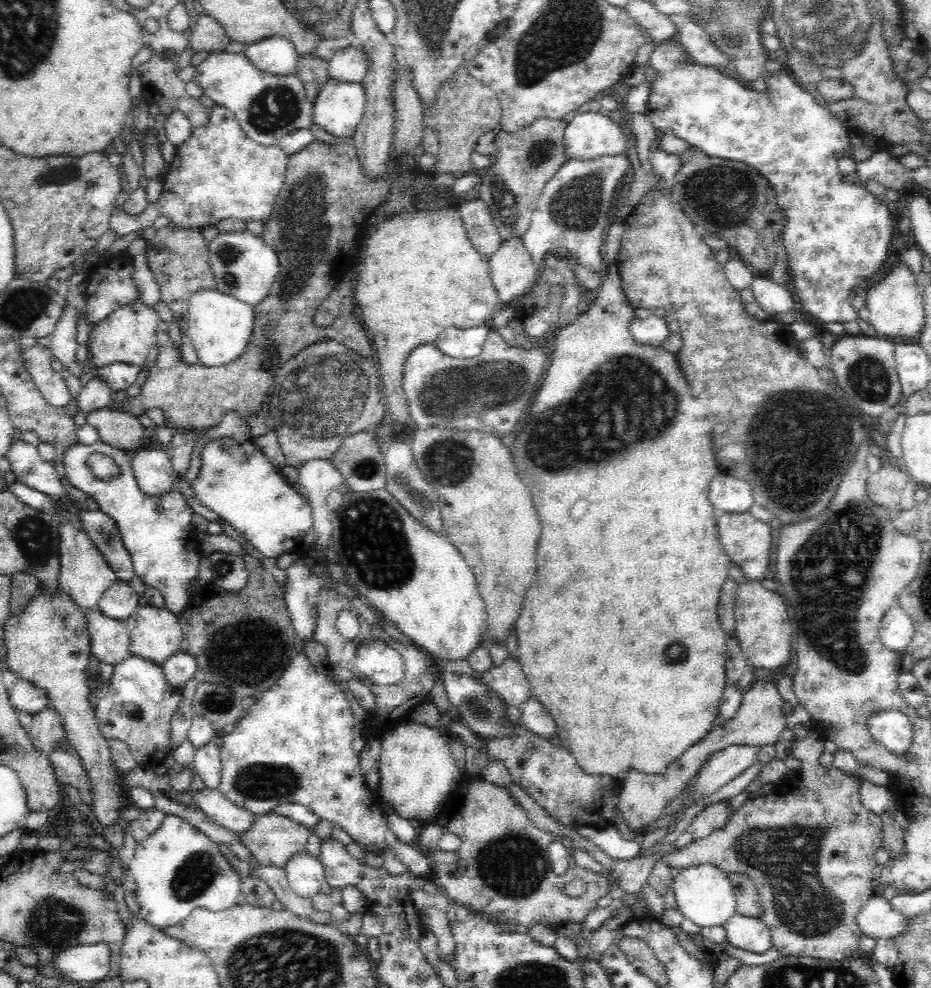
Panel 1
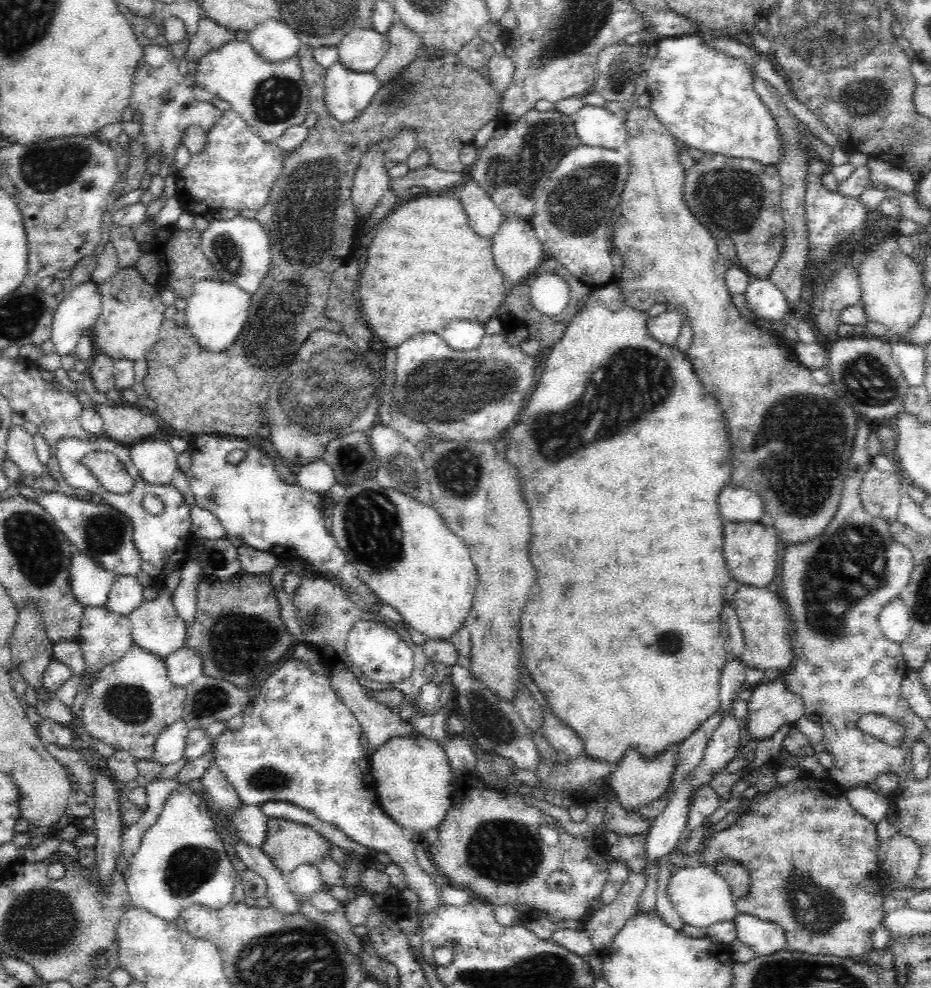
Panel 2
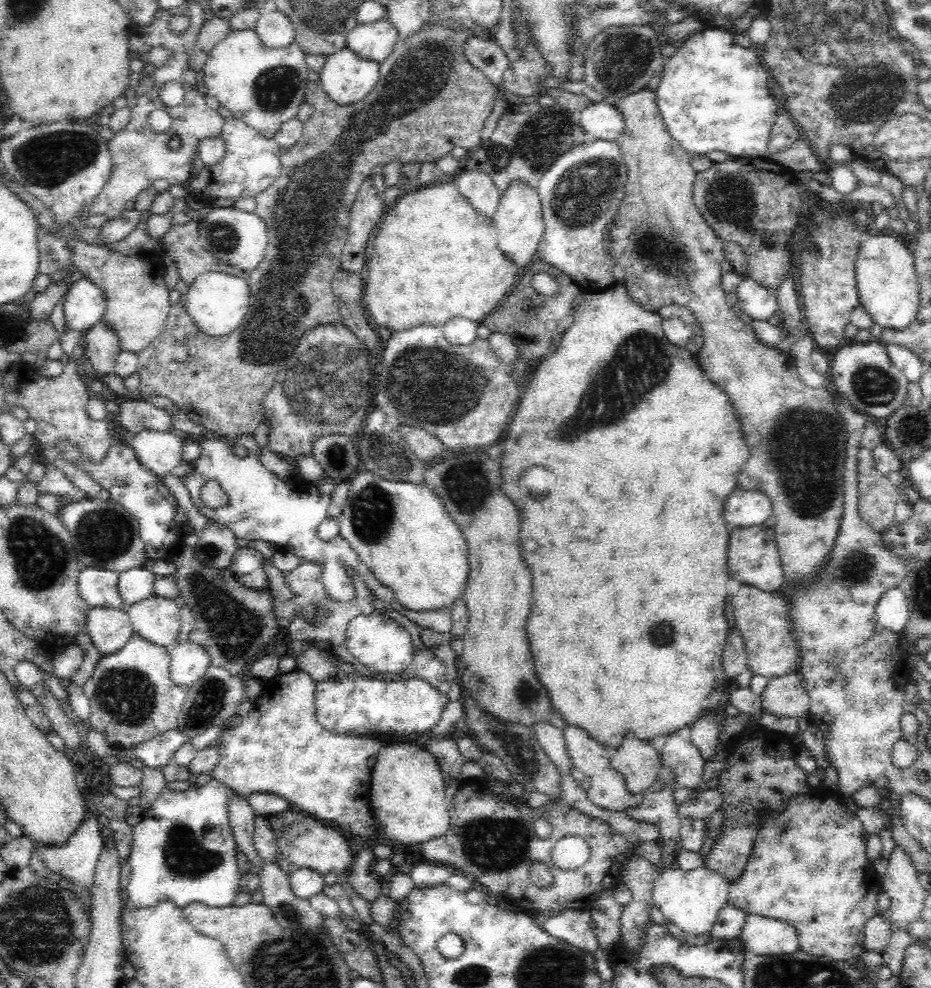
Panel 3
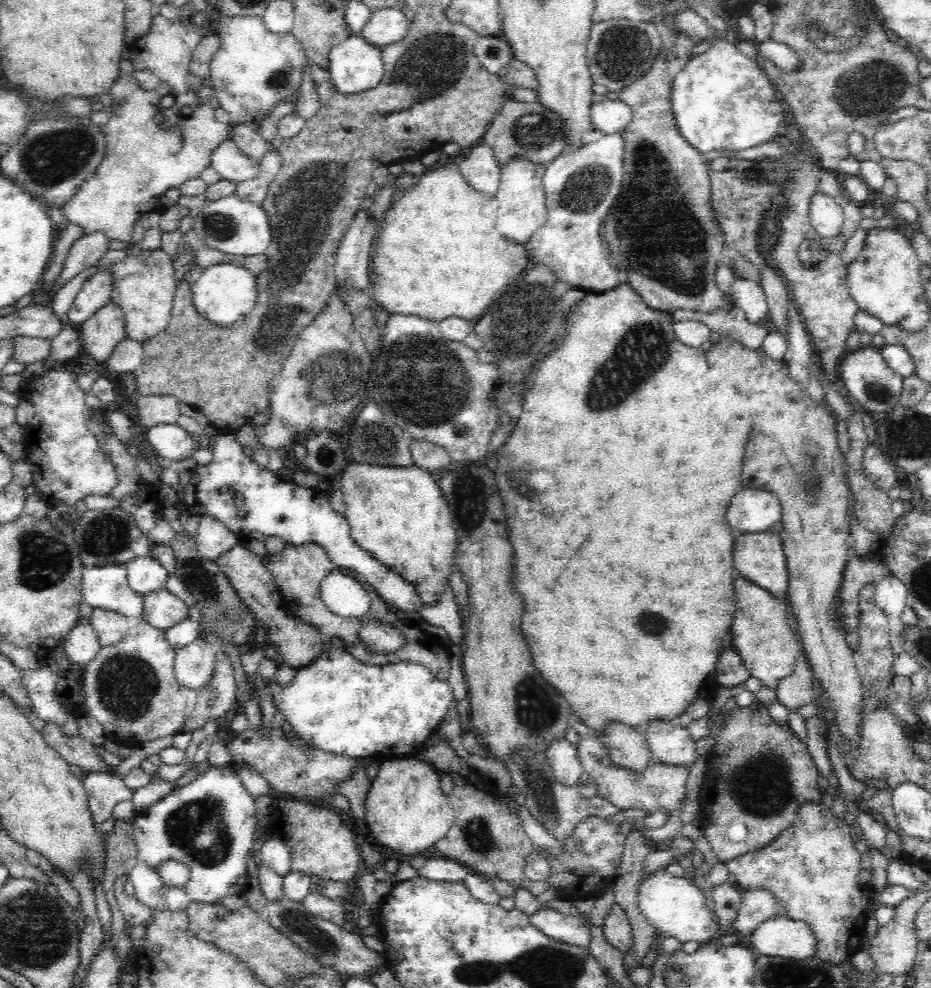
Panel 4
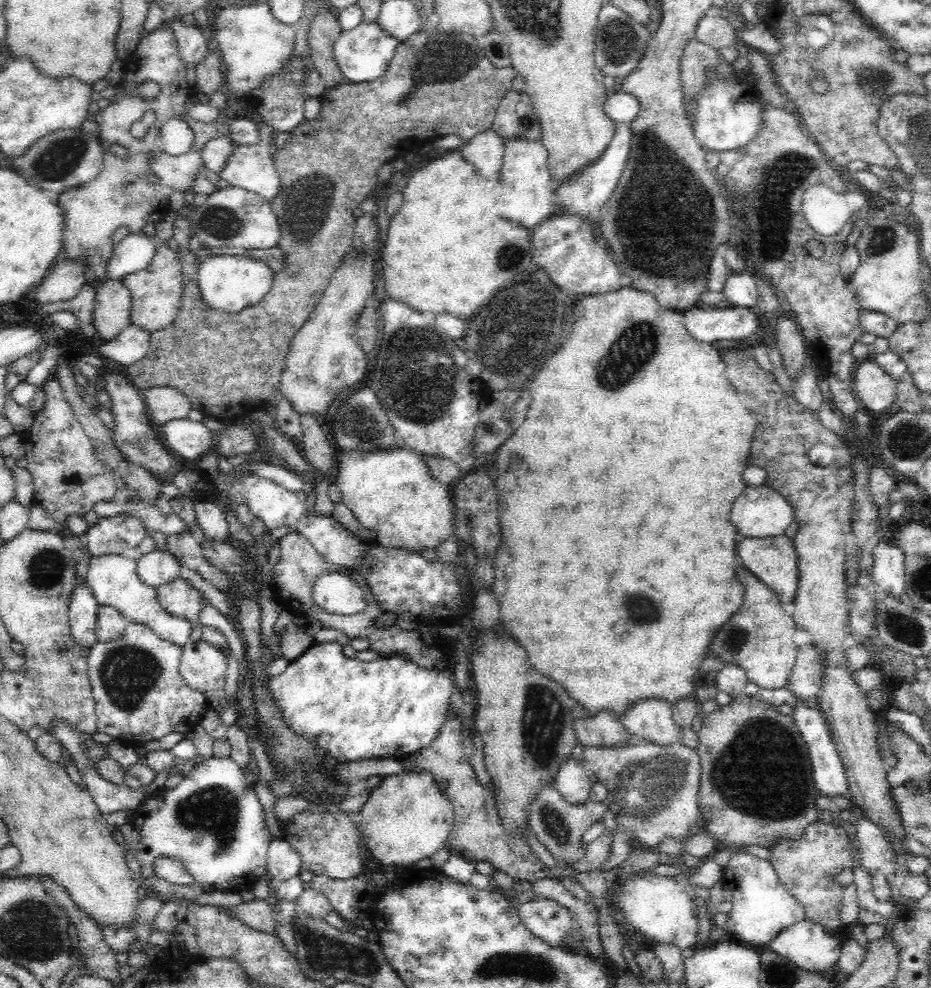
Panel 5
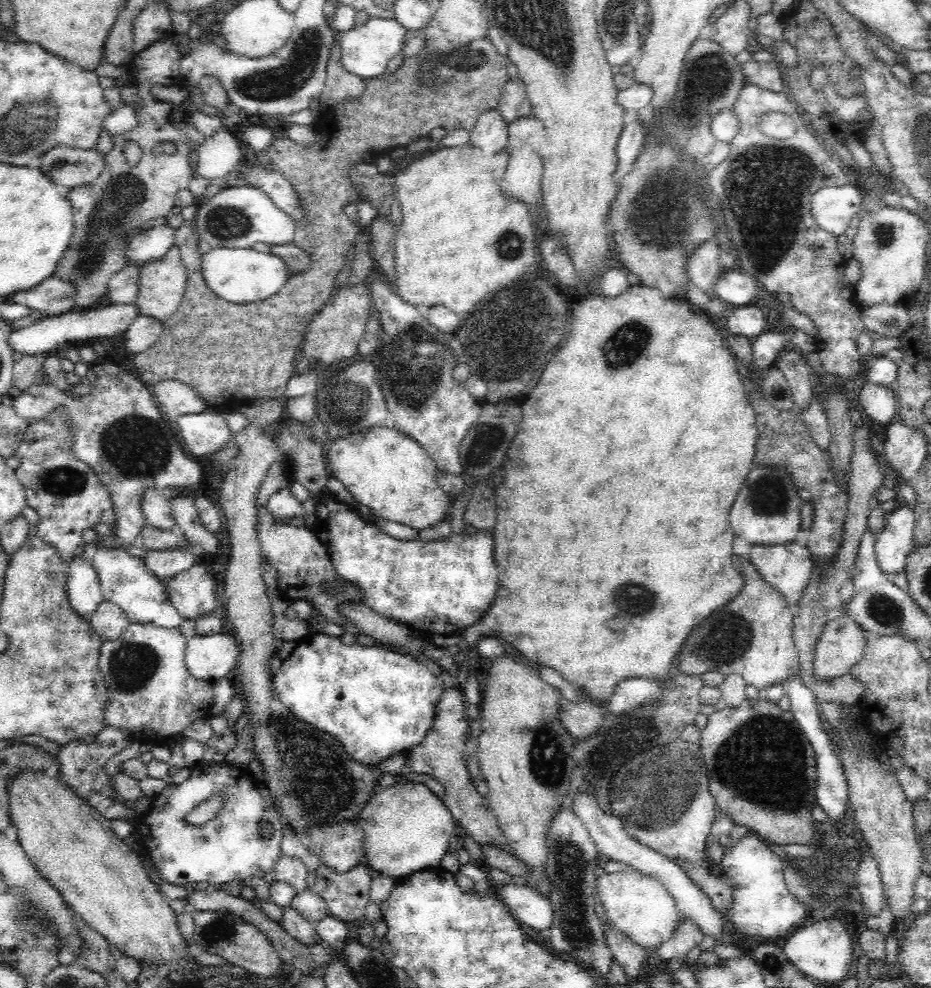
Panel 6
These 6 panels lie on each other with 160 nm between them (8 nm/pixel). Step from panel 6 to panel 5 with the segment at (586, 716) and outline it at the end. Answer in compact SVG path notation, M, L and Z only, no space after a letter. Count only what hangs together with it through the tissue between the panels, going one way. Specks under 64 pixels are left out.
M603 711L592 717L573 718L573 730L577 743L585 747L631 744L631 736L610 711Z

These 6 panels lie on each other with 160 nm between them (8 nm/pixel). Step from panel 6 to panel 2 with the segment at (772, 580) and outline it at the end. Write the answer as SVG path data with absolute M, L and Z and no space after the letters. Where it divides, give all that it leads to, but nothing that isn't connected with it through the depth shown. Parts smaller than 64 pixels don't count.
M728 523L724 524L724 556L731 578L744 585L766 588L776 576L778 560L778 537L774 527L762 523Z

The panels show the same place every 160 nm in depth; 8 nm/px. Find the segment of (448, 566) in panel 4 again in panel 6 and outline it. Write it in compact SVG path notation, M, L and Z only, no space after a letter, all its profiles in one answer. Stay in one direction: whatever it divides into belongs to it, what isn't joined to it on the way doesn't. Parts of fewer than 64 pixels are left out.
M389 422L382 426L370 426L359 432L350 432L346 436L340 436L333 440L328 451L327 465L330 466L331 474L340 480L348 489L348 492L359 504L372 508L373 512L380 518L407 524L410 528L422 530L430 528L434 524L449 518L449 509L446 492L439 487L437 479L437 468L435 462L430 458L425 448L418 444L413 437L406 436Z

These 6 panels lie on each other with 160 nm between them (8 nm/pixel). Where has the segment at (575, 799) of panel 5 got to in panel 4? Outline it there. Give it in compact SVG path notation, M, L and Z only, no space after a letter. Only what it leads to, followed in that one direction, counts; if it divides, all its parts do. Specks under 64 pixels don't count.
M554 740L547 748L545 758L550 764L554 777L568 788L578 787L578 779L583 774L583 769L577 756L576 747L568 740Z

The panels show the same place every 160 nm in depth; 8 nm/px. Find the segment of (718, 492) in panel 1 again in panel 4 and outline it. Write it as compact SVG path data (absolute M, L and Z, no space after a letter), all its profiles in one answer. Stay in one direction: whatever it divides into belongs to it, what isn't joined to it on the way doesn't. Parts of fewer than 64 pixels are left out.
M744 487L734 496L728 508L728 522L736 539L740 534L775 530L779 528L781 518L781 500L764 489Z

